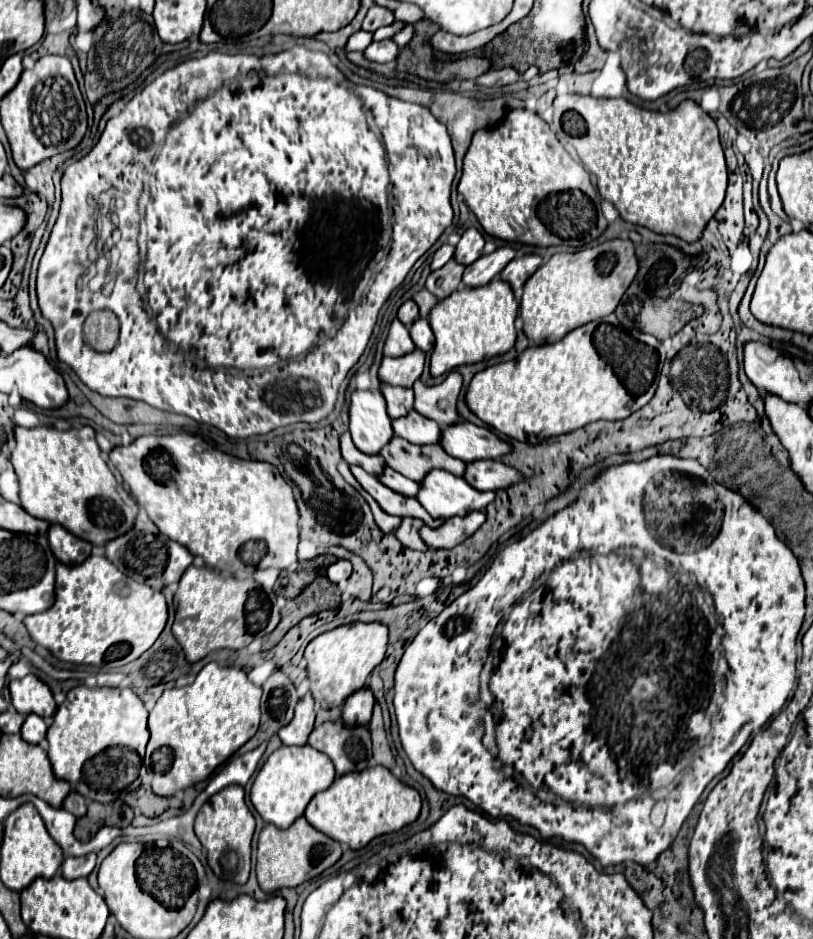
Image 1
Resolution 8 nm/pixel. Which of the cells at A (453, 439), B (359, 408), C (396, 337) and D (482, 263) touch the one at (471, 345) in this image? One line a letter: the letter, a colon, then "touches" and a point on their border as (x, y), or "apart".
A: apart
B: apart
C: apart
D: touches (479, 286)

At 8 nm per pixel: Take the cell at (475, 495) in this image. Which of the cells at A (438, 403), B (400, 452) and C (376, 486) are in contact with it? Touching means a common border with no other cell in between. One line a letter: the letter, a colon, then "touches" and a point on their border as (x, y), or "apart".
A: apart
B: touches (441, 469)
C: touches (427, 510)

